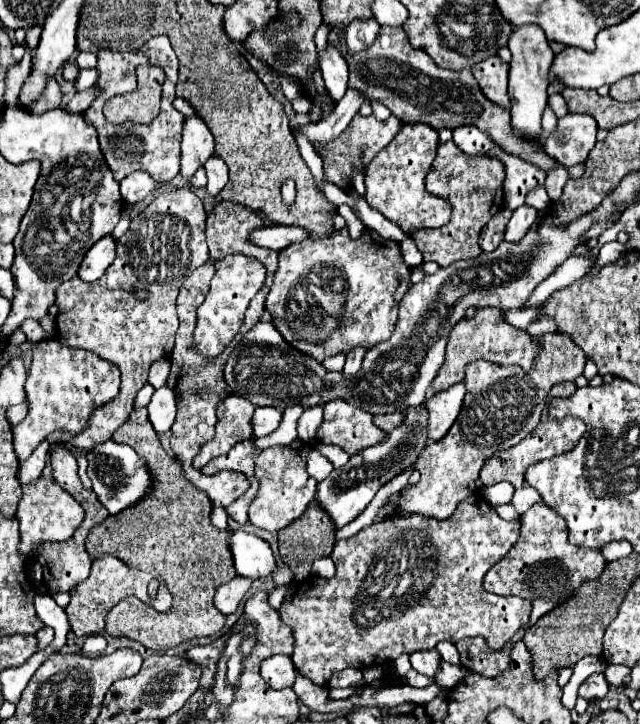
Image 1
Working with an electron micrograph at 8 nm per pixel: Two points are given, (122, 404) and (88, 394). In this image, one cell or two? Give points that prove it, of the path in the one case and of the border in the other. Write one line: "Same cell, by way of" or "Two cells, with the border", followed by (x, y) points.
Two cells, with the border (87, 423), (93, 409), (109, 404), (109, 401), (112, 401), (118, 395), (120, 375)

